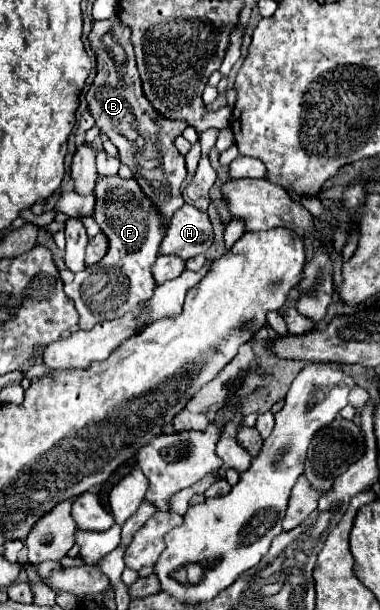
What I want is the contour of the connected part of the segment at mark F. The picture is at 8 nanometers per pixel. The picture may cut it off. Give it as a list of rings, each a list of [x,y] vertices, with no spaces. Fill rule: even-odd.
[[[119,174],[99,176],[93,194],[95,194],[93,218],[99,224],[101,232],[107,236],[109,248],[107,248],[107,254],[97,264],[87,266],[83,272],[77,272],[75,280],[71,284],[65,284],[65,294],[75,302],[75,308],[79,312],[79,328],[81,330],[91,330],[95,324],[119,318],[125,312],[137,312],[139,310],[137,304],[141,300],[147,300],[149,296],[153,296],[153,288],[157,284],[151,274],[151,264],[159,256],[159,244],[161,244],[165,230],[167,230],[165,218],[155,208],[155,204],[141,192],[141,186],[133,178],[125,180]]]

